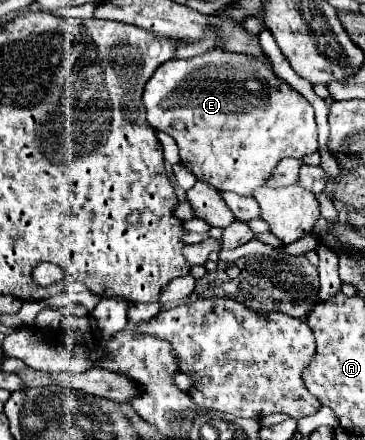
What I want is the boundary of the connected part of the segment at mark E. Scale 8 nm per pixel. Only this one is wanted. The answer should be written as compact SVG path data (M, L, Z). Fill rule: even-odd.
M212 48L210 52L202 54L202 56L194 56L194 58L186 58L186 60L178 60L178 58L172 58L168 62L164 62L162 66L158 66L158 70L154 72L154 76L148 80L146 88L144 88L144 96L142 96L142 102L146 106L146 118L150 122L150 126L158 132L166 132L170 134L178 148L180 148L180 160L182 164L202 182L214 186L216 190L220 192L236 192L240 196L252 196L254 190L258 186L264 186L266 178L270 176L272 168L276 166L278 160L286 158L286 156L294 156L294 158L302 158L306 154L312 154L318 150L318 130L316 130L316 120L314 120L314 108L312 104L300 94L296 92L290 84L286 84L272 68L270 62L266 60L260 60L260 58L254 58L250 54L230 54L228 50L220 50L220 48Z

